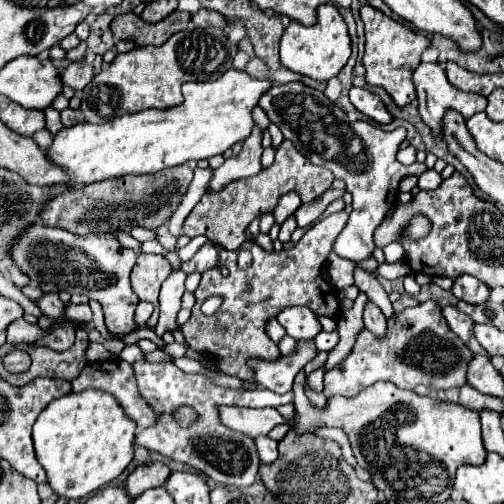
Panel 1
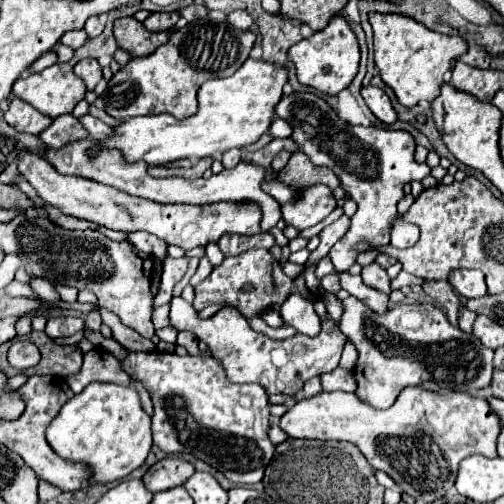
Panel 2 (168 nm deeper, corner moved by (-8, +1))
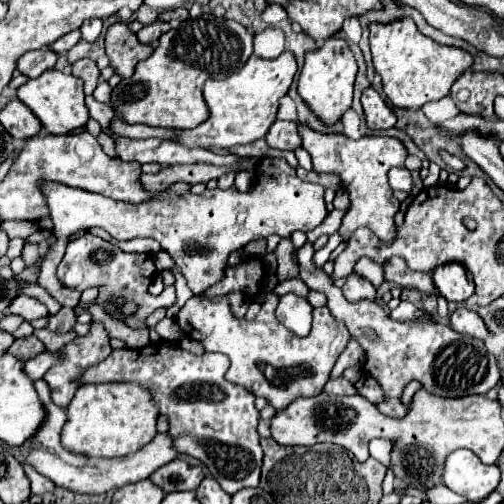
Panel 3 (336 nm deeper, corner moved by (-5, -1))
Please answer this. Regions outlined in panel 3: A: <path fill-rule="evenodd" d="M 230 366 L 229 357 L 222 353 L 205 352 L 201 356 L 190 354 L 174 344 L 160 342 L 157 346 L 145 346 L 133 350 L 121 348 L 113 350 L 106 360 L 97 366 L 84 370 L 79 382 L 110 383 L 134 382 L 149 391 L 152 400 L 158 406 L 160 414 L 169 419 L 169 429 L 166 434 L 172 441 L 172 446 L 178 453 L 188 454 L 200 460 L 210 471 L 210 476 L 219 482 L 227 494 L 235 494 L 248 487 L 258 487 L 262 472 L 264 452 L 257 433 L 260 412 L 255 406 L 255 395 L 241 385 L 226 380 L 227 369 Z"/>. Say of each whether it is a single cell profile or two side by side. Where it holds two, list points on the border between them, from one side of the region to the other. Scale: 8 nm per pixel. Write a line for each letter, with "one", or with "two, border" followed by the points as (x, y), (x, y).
A: one

